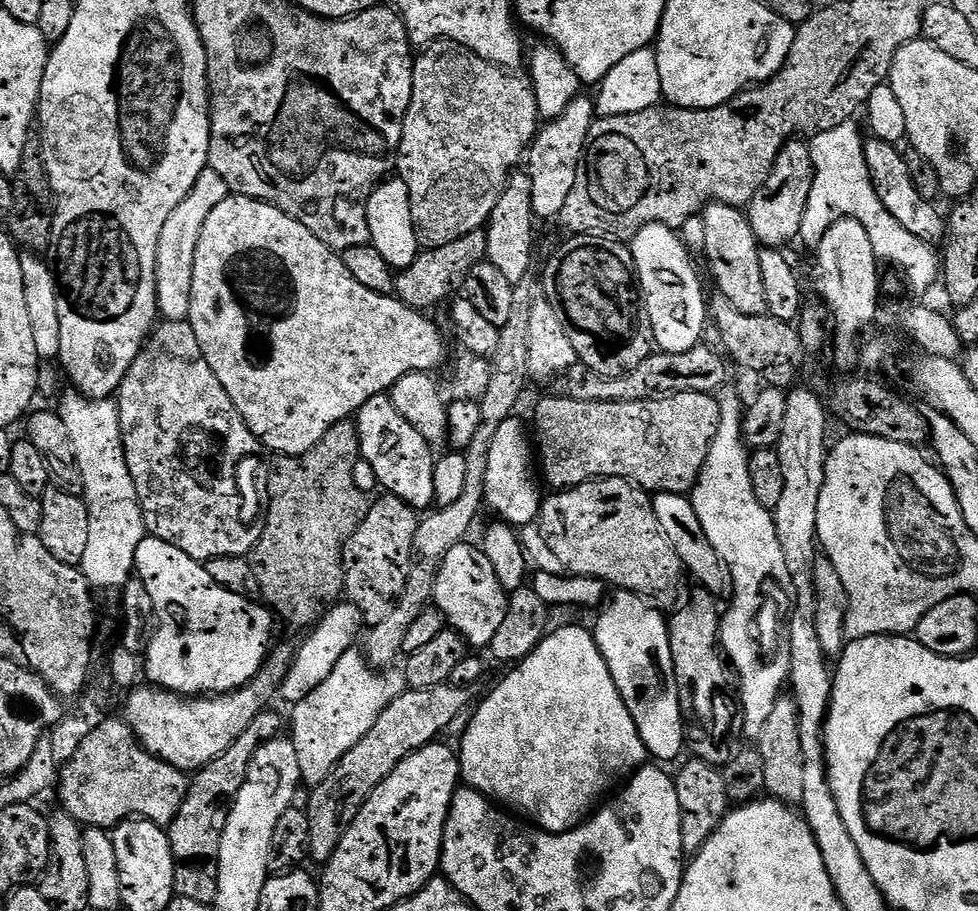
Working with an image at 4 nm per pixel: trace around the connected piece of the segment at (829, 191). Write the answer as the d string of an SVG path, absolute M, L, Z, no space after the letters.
M850 119L834 130L811 137L810 147L816 173L814 186L810 190L810 202L806 202L806 214L802 214L799 243L804 243L808 250L814 250L834 222L857 220L866 226L866 234L870 234L877 257L881 261L893 260L900 267L899 275L906 281L907 287L909 284L916 292L928 292L941 279L941 257L932 249L935 247L929 241L910 234L910 230L906 230L906 226L902 226L898 218L894 218L890 210L882 206L882 199L876 193L866 162L866 136L860 133L856 123L855 119Z

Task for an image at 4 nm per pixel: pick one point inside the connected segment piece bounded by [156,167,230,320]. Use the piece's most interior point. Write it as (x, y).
(175, 272)

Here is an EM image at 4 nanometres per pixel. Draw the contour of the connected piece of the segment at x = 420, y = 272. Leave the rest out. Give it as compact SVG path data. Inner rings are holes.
M484 228L466 234L466 238L458 238L458 242L450 242L437 248L429 247L421 251L411 266L397 275L394 295L406 306L417 310L436 308L443 300L451 301L457 294L463 293L466 278L470 278L470 270L485 263L487 258L488 233Z

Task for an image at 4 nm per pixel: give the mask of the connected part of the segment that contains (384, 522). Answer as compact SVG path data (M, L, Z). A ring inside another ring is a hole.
M381 495L381 500L371 505L366 518L354 530L354 534L344 547L344 596L361 611L365 625L386 622L390 614L400 604L403 591L406 590L407 574L411 570L411 547L414 546L414 534L418 530L421 517L411 508L408 500L400 500L397 496Z

